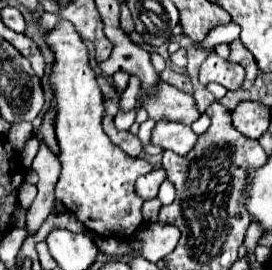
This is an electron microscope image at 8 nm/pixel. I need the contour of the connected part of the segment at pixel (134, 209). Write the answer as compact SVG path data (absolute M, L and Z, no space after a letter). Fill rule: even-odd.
M61 20L45 36L45 40L55 52L51 90L55 94L57 104L55 132L61 148L59 162L63 166L61 178L55 186L55 196L65 204L67 212L71 212L79 222L83 222L85 230L97 236L131 240L143 224L143 198L135 192L135 180L151 172L155 166L145 158L133 160L125 156L103 132L103 94L95 80L97 74L89 66L87 48L75 28L67 20Z

